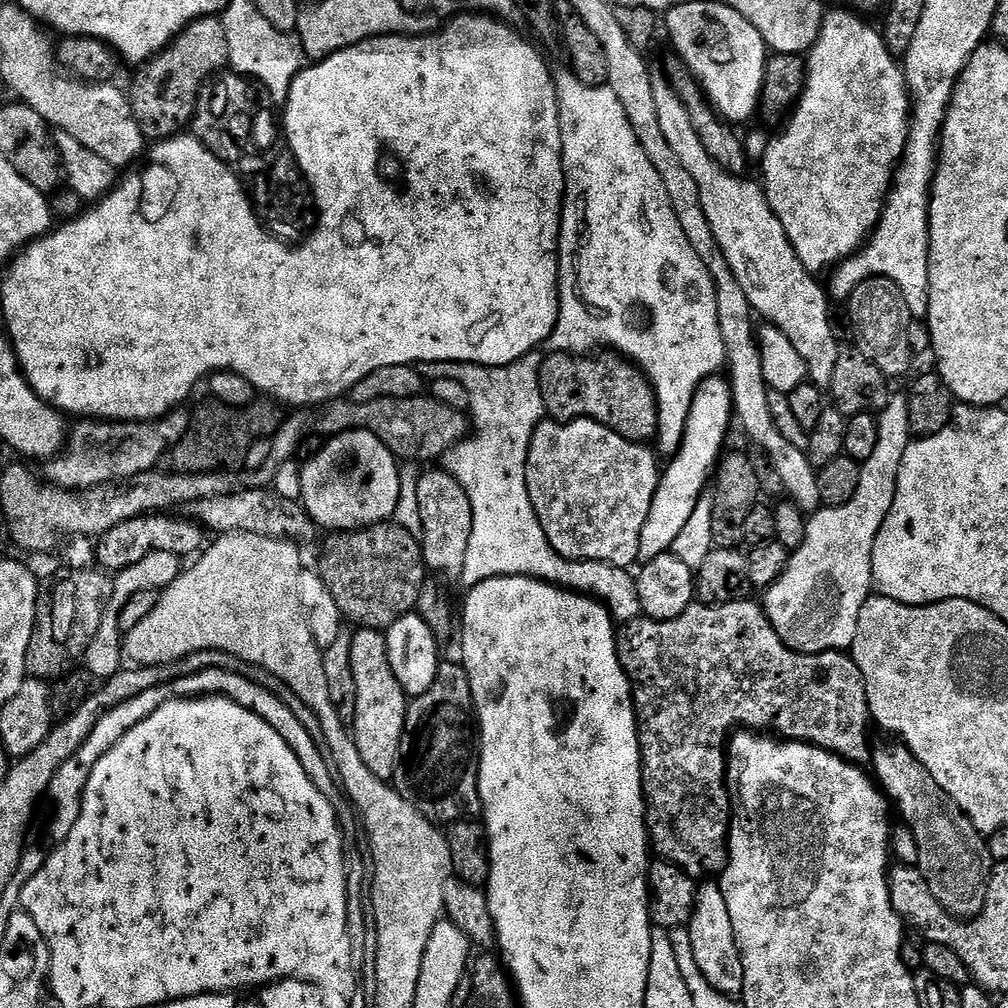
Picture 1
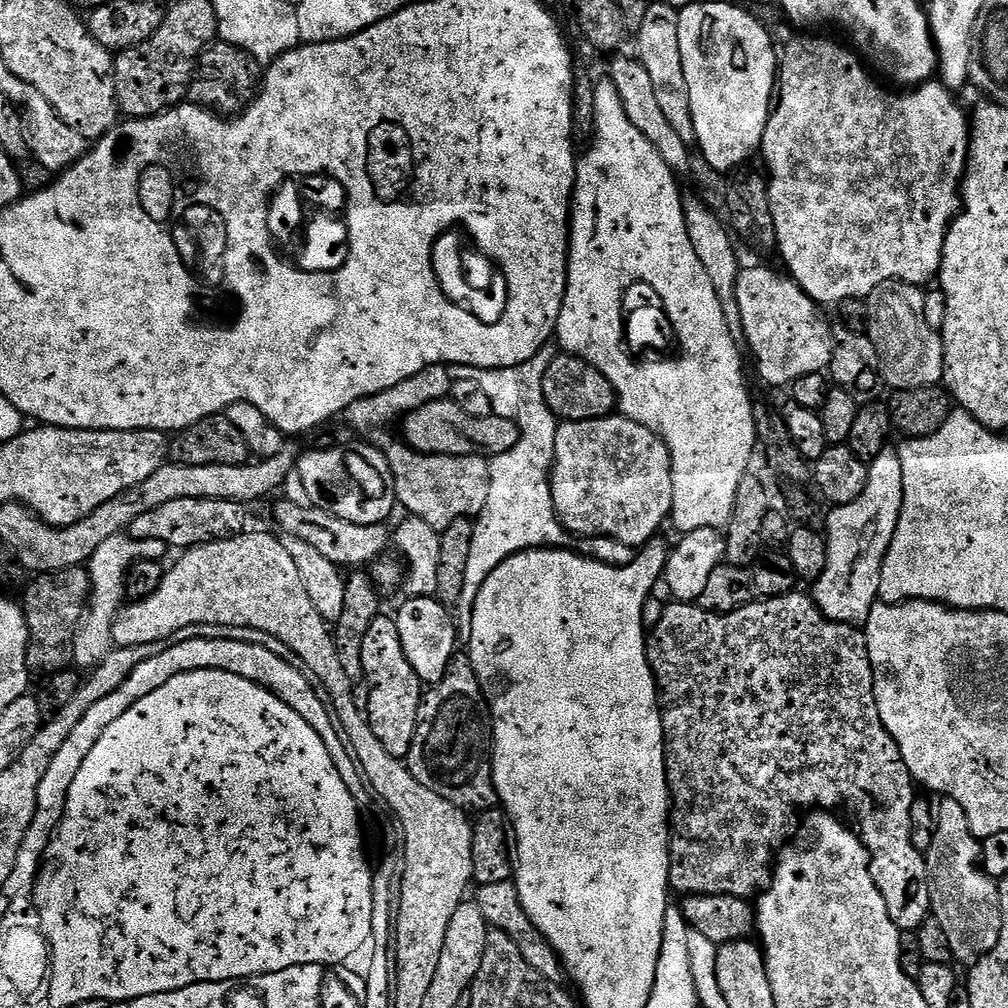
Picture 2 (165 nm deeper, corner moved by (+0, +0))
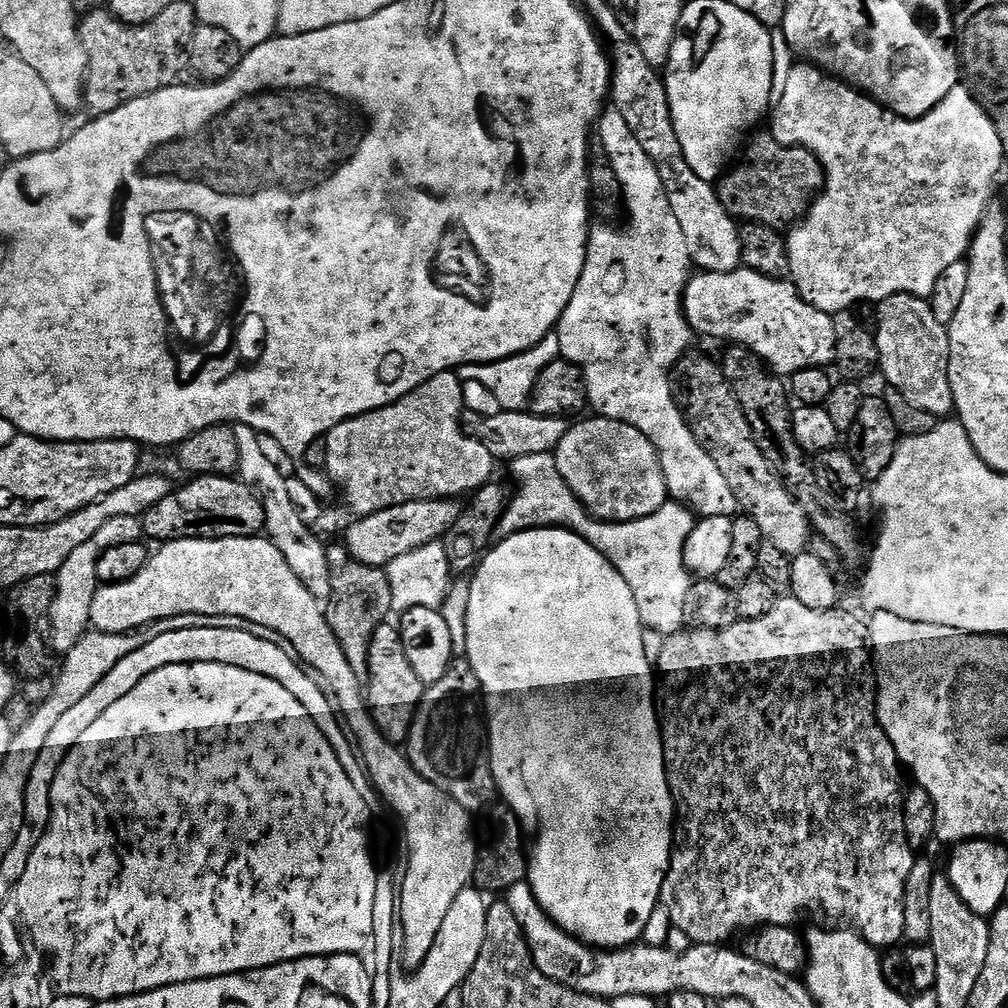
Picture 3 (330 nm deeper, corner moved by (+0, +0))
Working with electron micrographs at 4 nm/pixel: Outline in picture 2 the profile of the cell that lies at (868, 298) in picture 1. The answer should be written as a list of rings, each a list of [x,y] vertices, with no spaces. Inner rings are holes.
[[[891,280],[878,286],[866,298],[866,334],[878,350],[880,367],[889,389],[935,388],[944,379],[944,338],[926,322],[924,294],[923,287]]]

